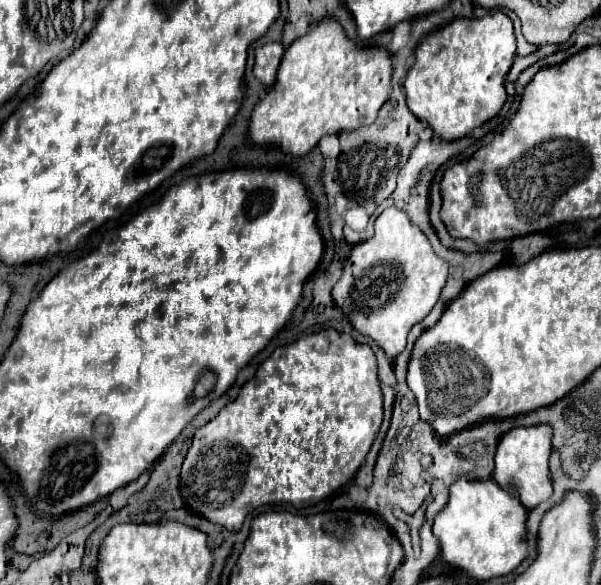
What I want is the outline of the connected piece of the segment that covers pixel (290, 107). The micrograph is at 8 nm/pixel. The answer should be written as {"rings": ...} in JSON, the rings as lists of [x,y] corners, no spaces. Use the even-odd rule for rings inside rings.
{"rings":[[[334,20],[312,24],[302,38],[286,48],[276,82],[266,86],[266,96],[254,106],[248,142],[250,146],[276,146],[284,154],[304,156],[328,134],[372,124],[392,92],[390,78],[392,56],[388,50],[358,48]]]}

